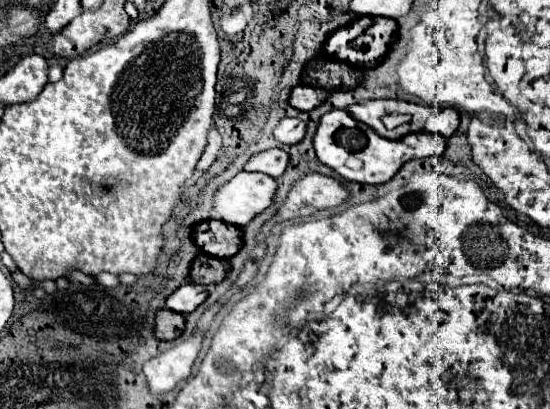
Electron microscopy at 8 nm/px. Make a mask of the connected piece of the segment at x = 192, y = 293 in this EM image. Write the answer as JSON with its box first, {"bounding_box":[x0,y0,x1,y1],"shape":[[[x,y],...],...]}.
{"bounding_box":[166,284,208,314],"shape":[[[184,284],[180,288],[176,288],[168,298],[166,298],[166,308],[178,314],[188,314],[194,312],[198,304],[202,304],[206,300],[208,292],[204,290],[204,286],[196,286],[196,284]]]}

